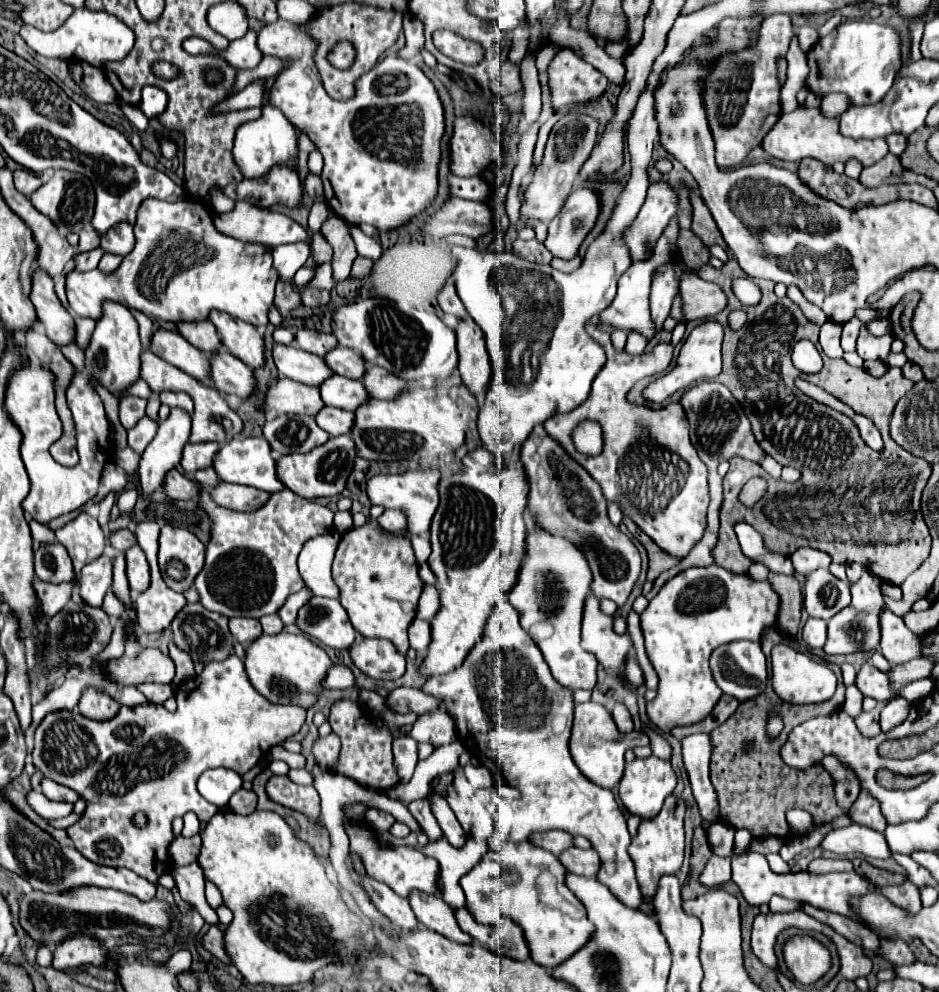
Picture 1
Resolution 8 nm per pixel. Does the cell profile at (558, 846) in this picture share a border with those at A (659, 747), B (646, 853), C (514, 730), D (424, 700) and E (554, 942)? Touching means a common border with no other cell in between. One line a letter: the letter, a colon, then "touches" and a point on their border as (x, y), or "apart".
A: apart
B: apart
C: touches (552, 829)
D: apart
E: touches (544, 847)

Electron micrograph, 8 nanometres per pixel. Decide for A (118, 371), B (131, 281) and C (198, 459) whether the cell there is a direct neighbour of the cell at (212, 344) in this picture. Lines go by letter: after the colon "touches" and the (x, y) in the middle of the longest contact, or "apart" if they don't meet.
A: apart
B: touches (192, 322)
C: apart

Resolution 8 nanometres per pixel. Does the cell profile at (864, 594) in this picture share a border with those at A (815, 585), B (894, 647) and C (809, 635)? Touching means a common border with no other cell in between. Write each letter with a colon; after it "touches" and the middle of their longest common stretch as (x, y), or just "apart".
A: touches (843, 607)
B: touches (881, 627)
C: touches (827, 634)

